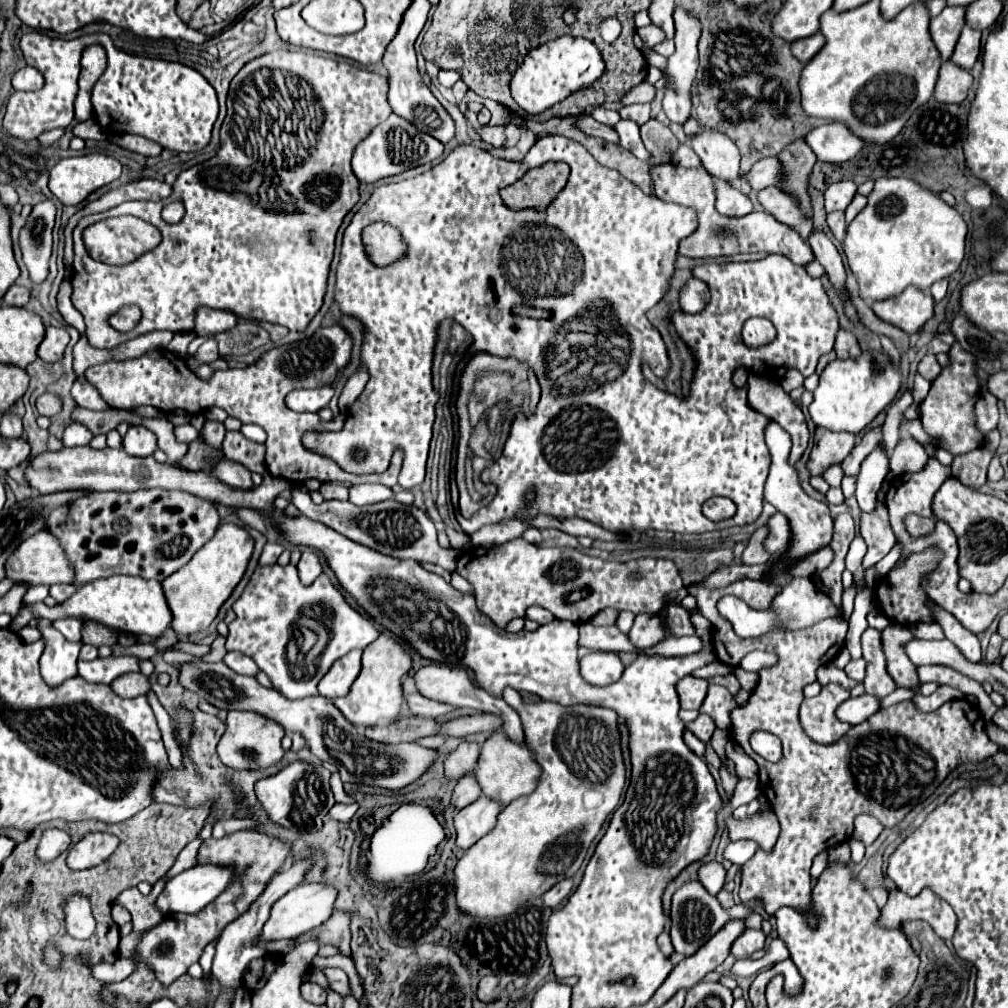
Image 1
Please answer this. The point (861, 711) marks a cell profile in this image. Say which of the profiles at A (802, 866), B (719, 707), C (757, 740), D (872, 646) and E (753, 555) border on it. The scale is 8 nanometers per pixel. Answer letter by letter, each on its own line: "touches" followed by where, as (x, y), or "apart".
A: touches (867, 718)
B: apart
C: apart
D: touches (873, 695)
E: apart

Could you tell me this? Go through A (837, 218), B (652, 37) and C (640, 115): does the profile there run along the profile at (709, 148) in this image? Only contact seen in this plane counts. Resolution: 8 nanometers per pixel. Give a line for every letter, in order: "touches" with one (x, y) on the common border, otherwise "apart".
A: apart
B: apart
C: apart

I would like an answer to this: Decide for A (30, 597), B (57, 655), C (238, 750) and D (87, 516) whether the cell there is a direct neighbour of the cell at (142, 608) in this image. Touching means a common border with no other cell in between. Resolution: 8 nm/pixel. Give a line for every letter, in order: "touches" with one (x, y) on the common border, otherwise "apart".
A: touches (35, 602)
B: touches (43, 617)
C: apart
D: touches (121, 574)

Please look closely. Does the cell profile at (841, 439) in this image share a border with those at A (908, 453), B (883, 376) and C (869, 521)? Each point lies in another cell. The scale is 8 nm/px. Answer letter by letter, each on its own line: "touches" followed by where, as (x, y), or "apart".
A: apart
B: touches (837, 431)
C: apart

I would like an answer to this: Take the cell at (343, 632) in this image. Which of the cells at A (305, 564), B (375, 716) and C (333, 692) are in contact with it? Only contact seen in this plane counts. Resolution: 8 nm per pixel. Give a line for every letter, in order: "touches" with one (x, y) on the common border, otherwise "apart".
A: touches (300, 579)
B: touches (370, 642)
C: touches (332, 665)

